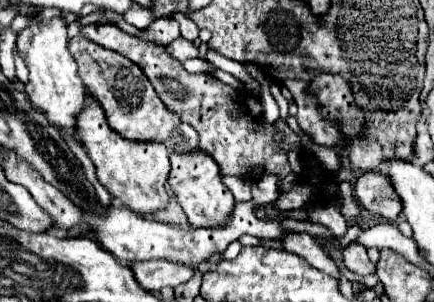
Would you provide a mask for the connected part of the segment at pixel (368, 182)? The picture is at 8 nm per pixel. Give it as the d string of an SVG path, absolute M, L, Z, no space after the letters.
M364 172L354 182L354 196L366 210L388 220L396 220L402 210L398 194L394 192L388 176L380 172Z

